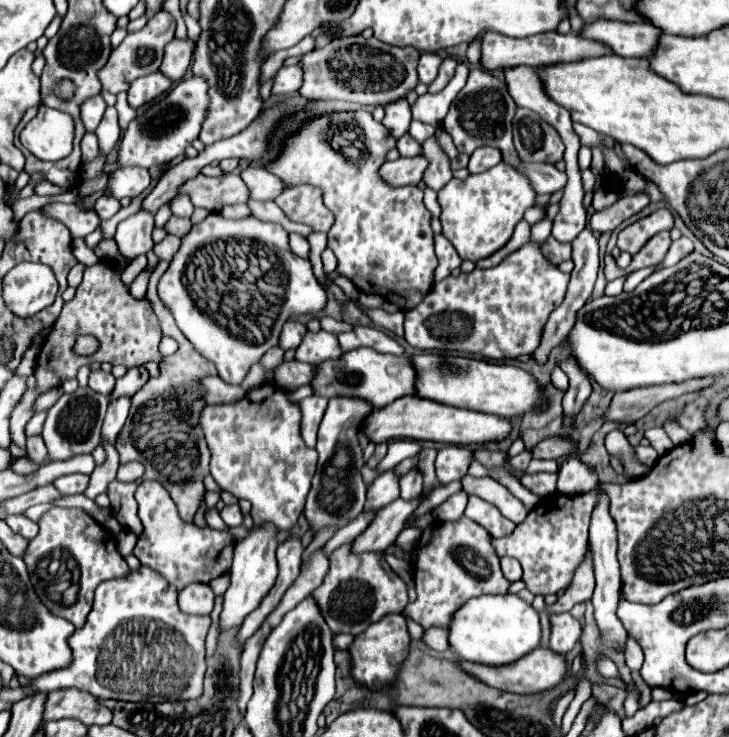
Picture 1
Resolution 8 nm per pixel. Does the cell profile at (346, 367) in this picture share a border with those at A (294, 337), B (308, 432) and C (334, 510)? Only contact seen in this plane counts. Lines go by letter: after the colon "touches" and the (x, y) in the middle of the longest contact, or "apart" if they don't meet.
A: apart
B: touches (321, 395)
C: touches (354, 396)

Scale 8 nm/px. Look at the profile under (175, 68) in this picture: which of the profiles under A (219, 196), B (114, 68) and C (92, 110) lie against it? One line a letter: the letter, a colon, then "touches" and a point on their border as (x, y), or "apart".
A: apart
B: touches (163, 53)
C: apart

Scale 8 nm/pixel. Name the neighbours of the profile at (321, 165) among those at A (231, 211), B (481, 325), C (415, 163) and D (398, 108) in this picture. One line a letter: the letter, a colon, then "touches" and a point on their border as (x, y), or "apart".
A: apart
B: touches (421, 301)
C: touches (387, 183)
D: touches (388, 130)

